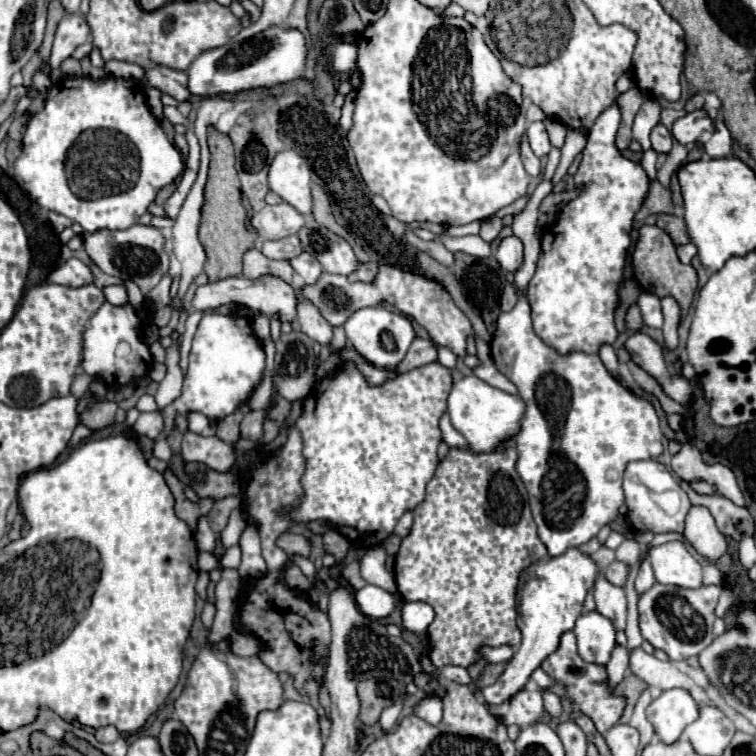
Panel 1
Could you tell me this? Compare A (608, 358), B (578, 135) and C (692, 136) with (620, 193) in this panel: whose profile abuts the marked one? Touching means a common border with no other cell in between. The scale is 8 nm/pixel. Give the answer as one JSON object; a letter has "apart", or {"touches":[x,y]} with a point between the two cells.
{"A":{"touches":[604,344]},"B":{"touches":[585,143]},"C":"apart"}

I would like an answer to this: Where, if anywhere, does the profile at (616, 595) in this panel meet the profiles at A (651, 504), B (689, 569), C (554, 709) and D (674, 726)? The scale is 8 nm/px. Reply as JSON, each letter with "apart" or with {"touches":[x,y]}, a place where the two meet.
{"A":"apart","B":"apart","C":"apart","D":"apart"}

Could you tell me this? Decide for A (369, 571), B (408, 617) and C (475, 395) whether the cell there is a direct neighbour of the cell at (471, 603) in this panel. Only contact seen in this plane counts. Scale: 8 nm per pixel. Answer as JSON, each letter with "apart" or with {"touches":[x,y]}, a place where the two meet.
{"A":{"touches":[396,585]},"B":{"touches":[427,604]},"C":{"touches":[491,451]}}

